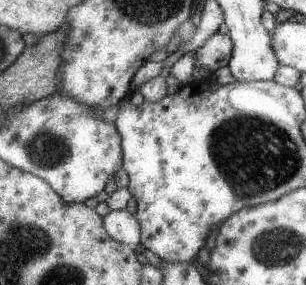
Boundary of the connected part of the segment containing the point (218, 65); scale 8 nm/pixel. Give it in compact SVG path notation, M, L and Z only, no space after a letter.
M216 33L203 47L195 50L197 67L203 67L212 72L227 67L231 63L234 49L234 41L229 34Z

